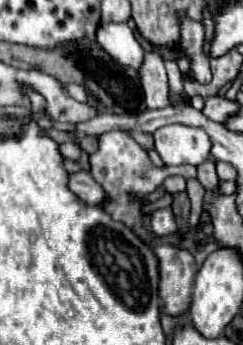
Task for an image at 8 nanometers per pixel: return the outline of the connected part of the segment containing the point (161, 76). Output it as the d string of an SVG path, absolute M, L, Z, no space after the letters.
M157 52L145 54L145 62L141 66L141 84L145 90L147 108L165 108L169 106L167 94L167 74L165 64Z

